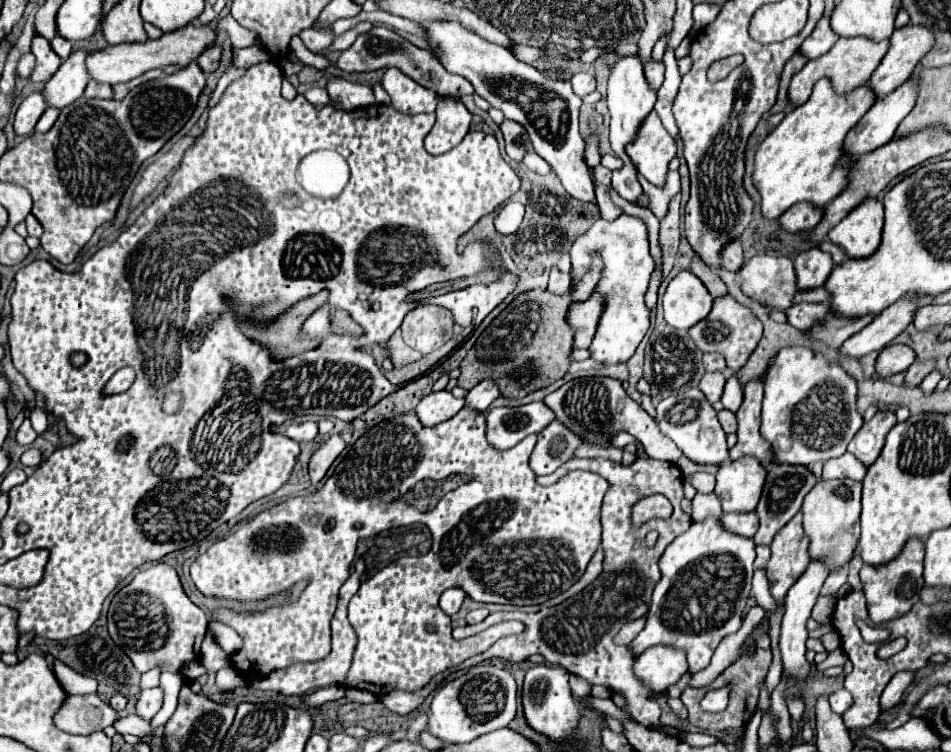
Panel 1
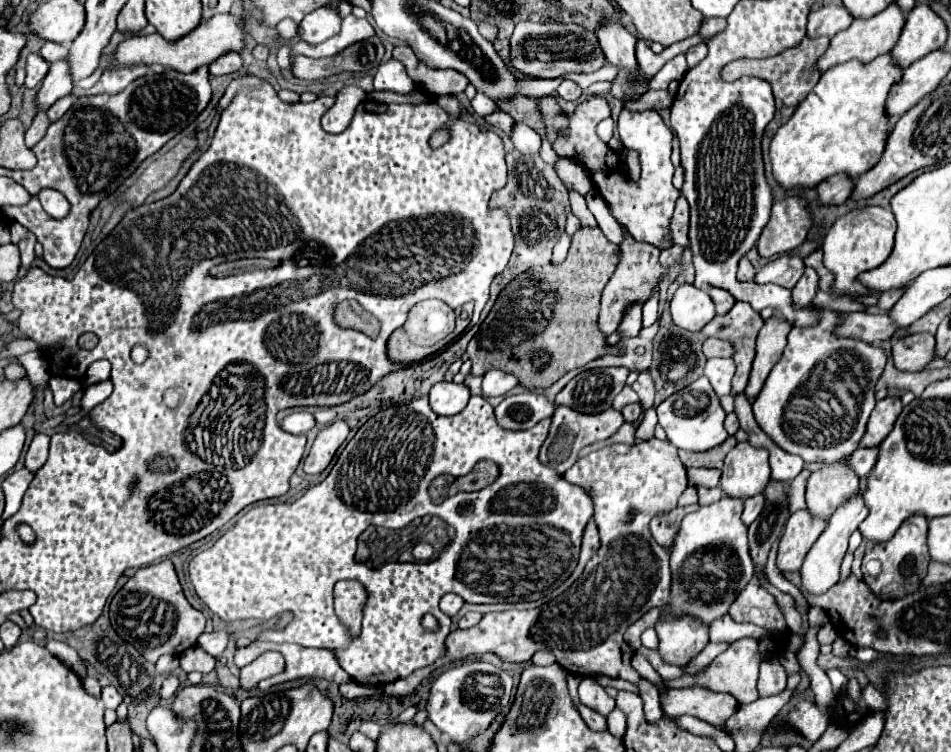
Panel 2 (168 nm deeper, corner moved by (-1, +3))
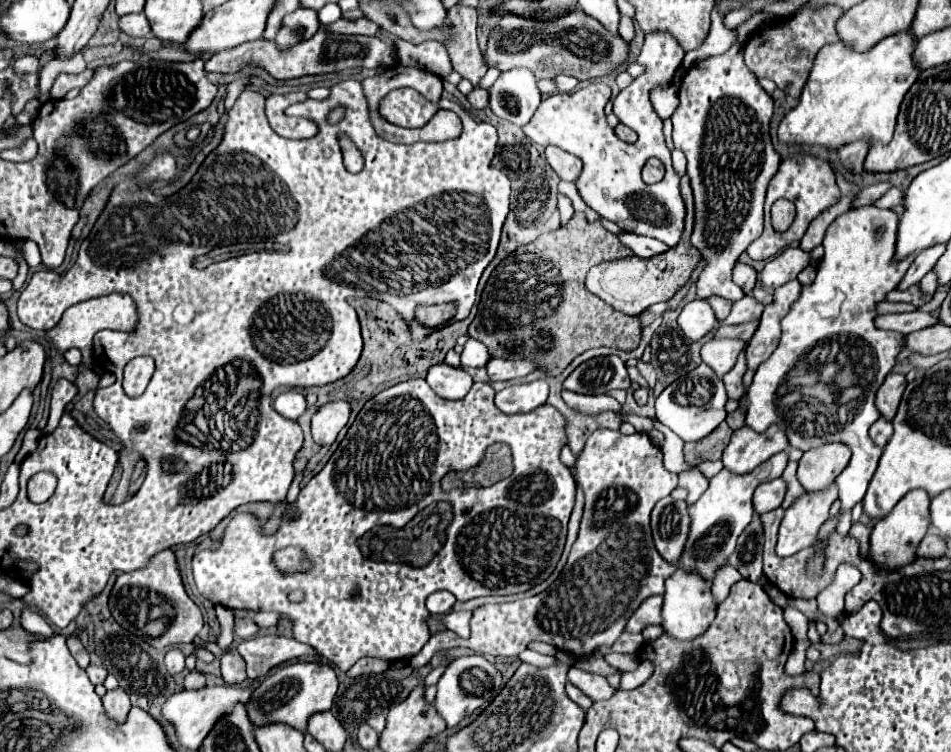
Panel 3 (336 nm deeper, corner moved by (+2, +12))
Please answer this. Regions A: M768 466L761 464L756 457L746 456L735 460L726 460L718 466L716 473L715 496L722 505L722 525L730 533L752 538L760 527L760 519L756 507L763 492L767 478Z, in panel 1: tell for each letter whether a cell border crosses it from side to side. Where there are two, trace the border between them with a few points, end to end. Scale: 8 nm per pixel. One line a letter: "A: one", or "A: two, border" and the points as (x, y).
A: two, border (755, 510), (725, 512), (722, 514)

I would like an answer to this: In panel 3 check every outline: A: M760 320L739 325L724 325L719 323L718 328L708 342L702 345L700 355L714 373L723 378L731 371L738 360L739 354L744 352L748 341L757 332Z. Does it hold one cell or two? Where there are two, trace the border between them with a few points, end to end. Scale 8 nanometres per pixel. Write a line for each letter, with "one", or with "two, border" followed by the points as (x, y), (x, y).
A: two, border (711, 336), (741, 338), (747, 342)

